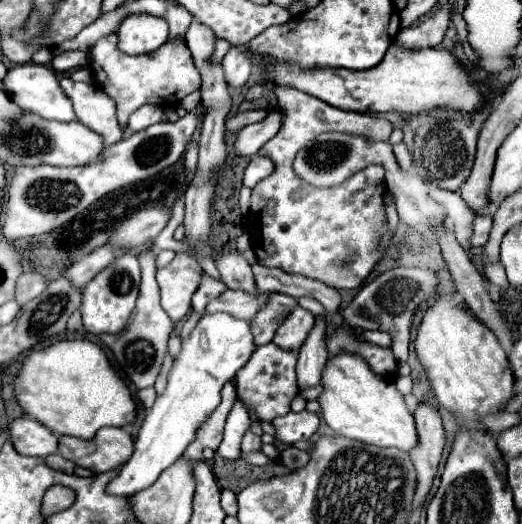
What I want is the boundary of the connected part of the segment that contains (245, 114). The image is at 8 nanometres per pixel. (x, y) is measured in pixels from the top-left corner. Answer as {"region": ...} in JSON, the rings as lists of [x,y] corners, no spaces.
{"region":[[[262,109],[260,111],[242,111],[242,113],[234,113],[234,115],[230,113],[228,121],[226,121],[226,129],[228,131],[238,131],[238,129],[242,129],[250,123],[256,123],[264,117],[266,117],[266,111],[262,111]]]}

